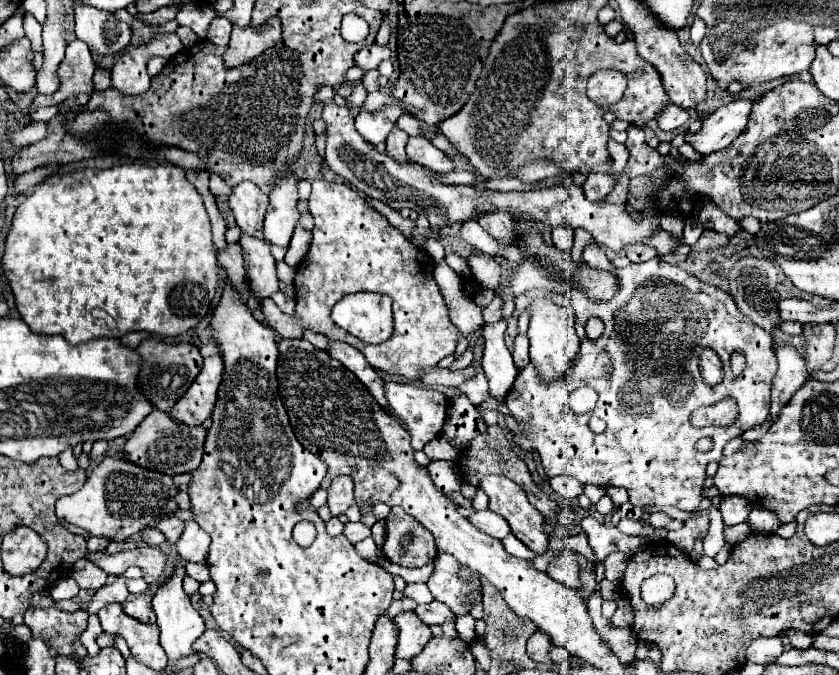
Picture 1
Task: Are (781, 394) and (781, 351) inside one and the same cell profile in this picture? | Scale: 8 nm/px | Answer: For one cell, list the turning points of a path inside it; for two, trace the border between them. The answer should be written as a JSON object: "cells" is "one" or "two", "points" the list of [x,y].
{"cells":"one","points":[[787,394]]}

